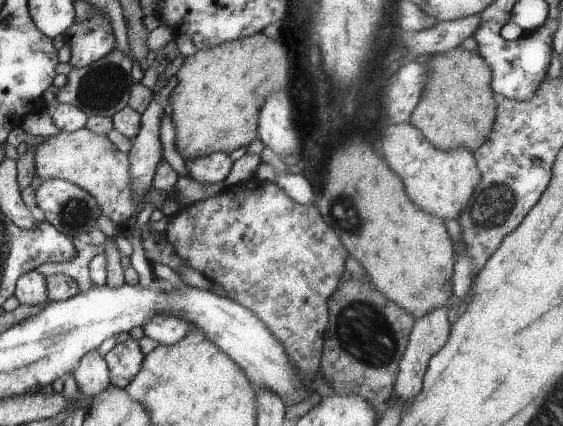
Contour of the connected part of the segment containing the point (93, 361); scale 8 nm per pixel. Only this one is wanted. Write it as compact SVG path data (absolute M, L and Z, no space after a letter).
M95 350L85 352L72 372L80 392L93 397L110 385L108 366Z

